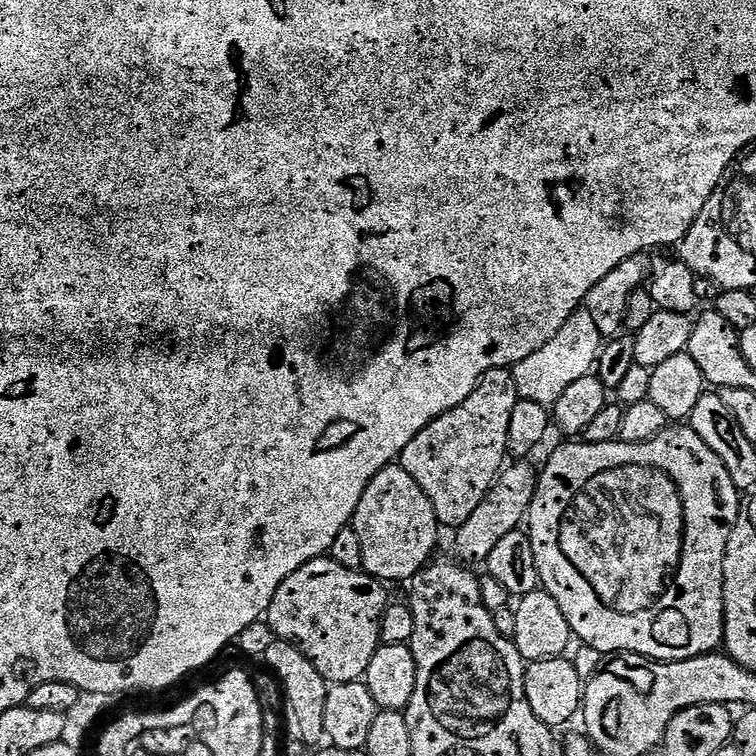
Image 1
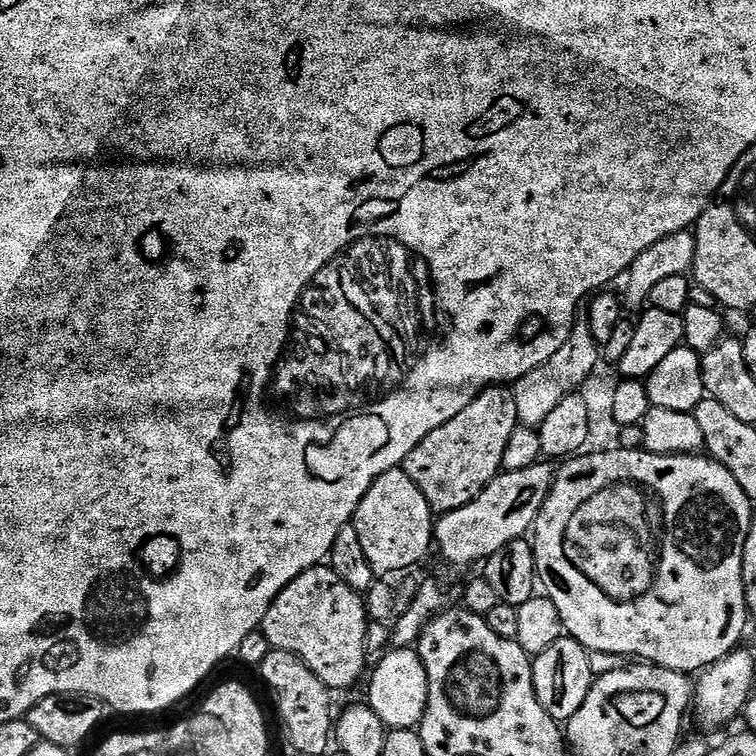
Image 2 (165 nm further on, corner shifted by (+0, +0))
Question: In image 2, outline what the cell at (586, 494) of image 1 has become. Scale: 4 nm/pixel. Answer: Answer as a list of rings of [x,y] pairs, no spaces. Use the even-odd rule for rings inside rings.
[[[613,446],[609,452],[587,452],[565,459],[561,463],[564,465],[555,469],[552,489],[534,525],[536,578],[543,595],[550,602],[554,602],[554,606],[558,606],[565,633],[589,652],[605,652],[621,658],[639,658],[660,668],[685,674],[699,674],[729,652],[737,651],[739,644],[736,643],[743,638],[750,623],[748,603],[744,597],[742,558],[750,522],[754,519],[754,504],[742,490],[742,486],[734,482],[734,474],[730,474],[726,466],[722,466],[707,454],[663,456],[639,448],[626,450],[619,446]]]

